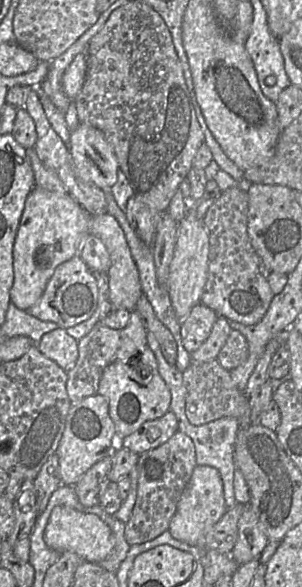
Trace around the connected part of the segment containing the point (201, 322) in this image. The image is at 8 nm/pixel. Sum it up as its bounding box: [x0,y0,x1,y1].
[181,304,219,354]

